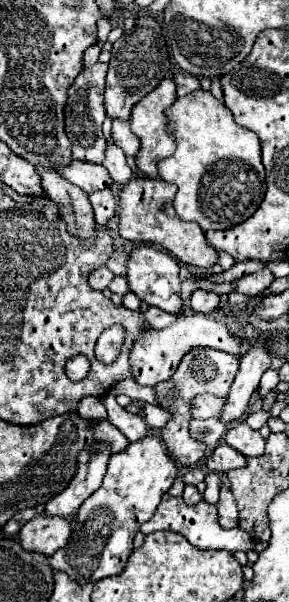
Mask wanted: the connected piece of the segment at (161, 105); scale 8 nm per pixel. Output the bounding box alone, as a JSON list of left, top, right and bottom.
[130,79,176,177]

